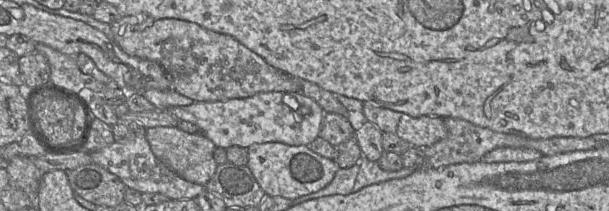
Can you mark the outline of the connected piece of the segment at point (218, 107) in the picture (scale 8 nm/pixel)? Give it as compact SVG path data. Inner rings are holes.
M284 92L258 93L248 98L236 98L227 101L195 102L190 106L175 106L166 109L177 119L187 121L199 127L203 135L216 147L227 149L231 146L248 148L253 144L277 142L292 146L309 145L319 137L324 110L310 97L297 92L288 92L300 106L307 106L310 114L297 122L295 111L283 103Z

